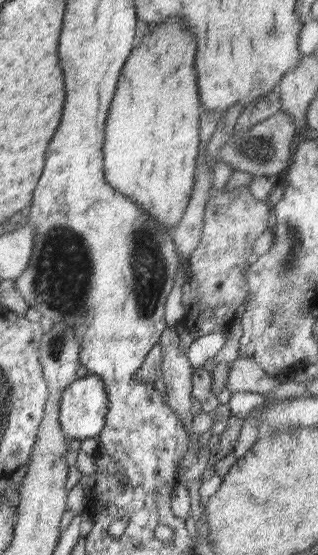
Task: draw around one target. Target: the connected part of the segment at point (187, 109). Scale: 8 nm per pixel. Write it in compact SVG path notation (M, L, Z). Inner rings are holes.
M167 20L131 50L111 100L104 131L104 178L117 193L127 196L140 210L171 232L185 215L195 181L200 153L199 120L203 112L195 76L195 38L179 20Z

